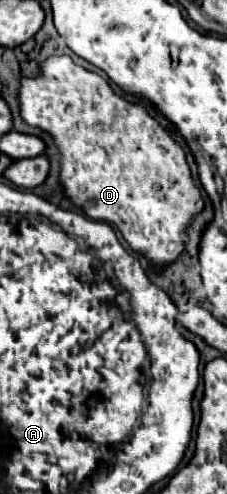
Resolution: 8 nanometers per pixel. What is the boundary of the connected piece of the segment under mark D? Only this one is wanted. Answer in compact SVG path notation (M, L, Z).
M69 56L47 58L41 64L41 74L23 82L19 102L25 104L21 108L21 116L27 124L39 126L53 134L63 154L59 180L65 194L81 206L89 218L115 222L131 248L143 252L157 270L179 258L183 252L183 230L189 226L191 216L201 212L203 198L193 184L183 148L149 116L141 104L123 100L111 90L105 78L77 66Z

